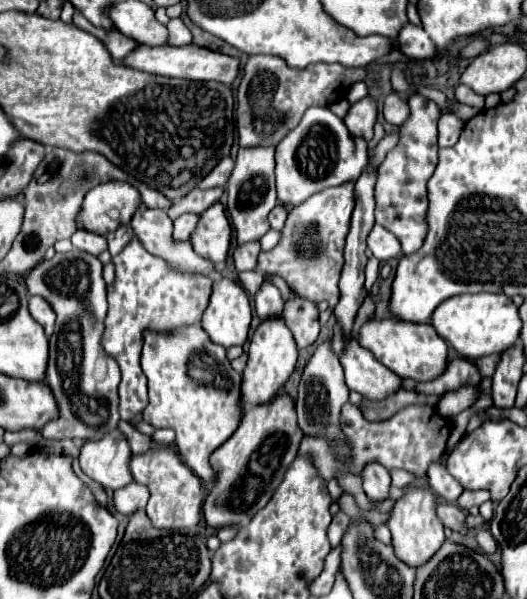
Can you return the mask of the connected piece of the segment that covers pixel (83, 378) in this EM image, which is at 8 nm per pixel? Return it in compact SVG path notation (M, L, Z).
M73 249L69 253L57 253L51 261L39 263L29 275L27 275L27 289L29 295L41 295L57 313L55 321L55 333L49 339L49 363L47 363L47 385L53 389L53 395L57 399L57 405L61 409L61 415L57 421L49 421L41 429L41 437L45 439L99 439L105 433L111 433L117 429L119 423L119 365L103 353L101 337L103 337L103 325L107 315L107 285L103 281L103 267L97 257L91 257L89 253L83 253L79 249Z

